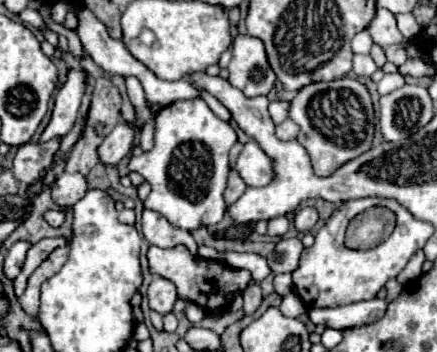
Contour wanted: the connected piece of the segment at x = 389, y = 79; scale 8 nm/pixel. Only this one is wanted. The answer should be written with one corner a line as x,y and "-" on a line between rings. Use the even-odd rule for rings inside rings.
395,72
395,74
385,74
381,78
381,82
377,84
377,88
379,88
379,94
383,96
383,94
389,94
389,92
401,88
403,84
405,84
405,76
399,74
399,72

